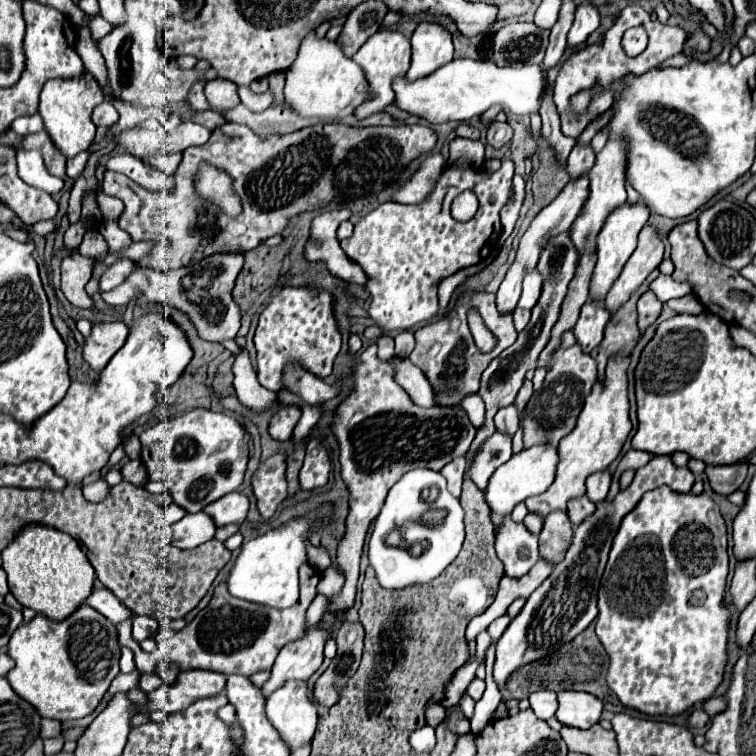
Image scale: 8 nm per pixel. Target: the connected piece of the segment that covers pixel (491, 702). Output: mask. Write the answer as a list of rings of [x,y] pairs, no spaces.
[[[491,645],[486,652],[486,689],[483,693],[483,697],[477,701],[475,705],[475,715],[473,715],[473,723],[471,723],[471,729],[475,733],[479,733],[489,721],[491,721],[491,713],[493,713],[499,701],[503,700],[495,681],[493,681],[492,670],[495,662],[495,646]]]

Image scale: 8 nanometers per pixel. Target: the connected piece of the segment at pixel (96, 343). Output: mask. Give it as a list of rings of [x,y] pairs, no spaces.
[[[123,321],[115,323],[95,323],[91,337],[87,337],[83,347],[83,359],[95,373],[101,373],[111,357],[123,347],[127,339],[127,325]]]

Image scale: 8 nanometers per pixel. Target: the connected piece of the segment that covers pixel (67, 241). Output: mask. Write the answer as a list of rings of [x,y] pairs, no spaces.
[[[81,222],[71,224],[64,233],[63,240],[65,247],[69,249],[77,248],[83,240],[83,236],[86,233],[85,230],[87,229]]]

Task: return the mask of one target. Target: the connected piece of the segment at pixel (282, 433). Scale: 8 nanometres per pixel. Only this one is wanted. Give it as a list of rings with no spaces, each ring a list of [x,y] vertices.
[[[286,406],[281,409],[269,425],[269,433],[277,441],[289,441],[293,436],[293,430],[300,418],[300,409],[296,406]]]

